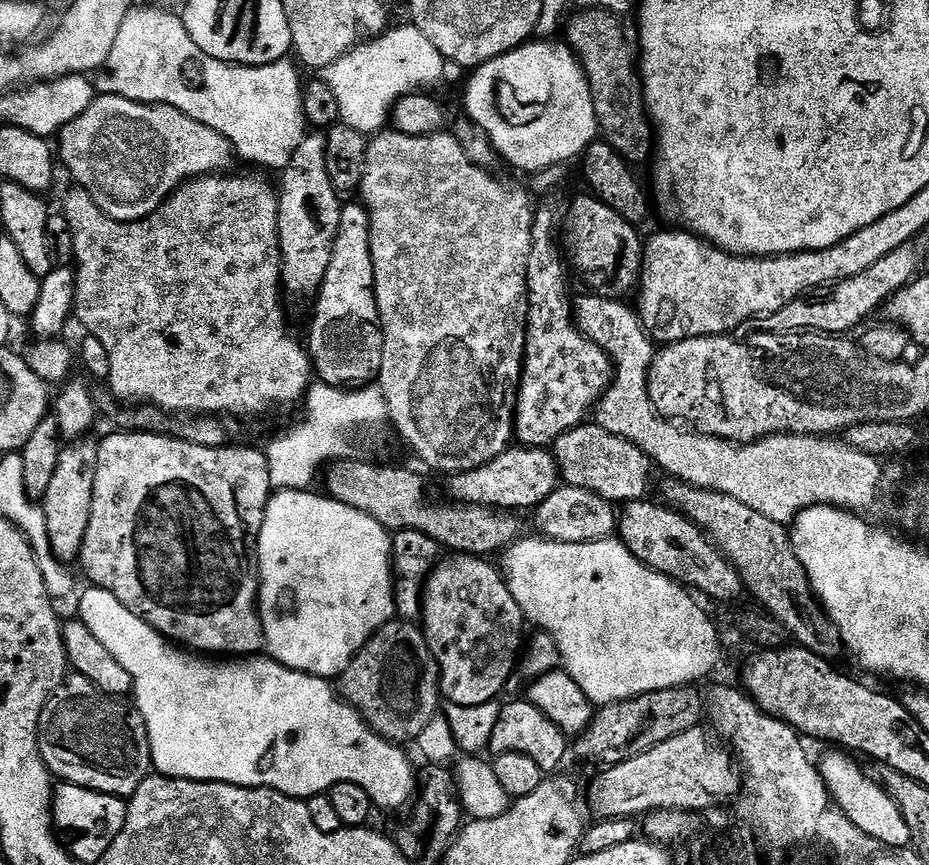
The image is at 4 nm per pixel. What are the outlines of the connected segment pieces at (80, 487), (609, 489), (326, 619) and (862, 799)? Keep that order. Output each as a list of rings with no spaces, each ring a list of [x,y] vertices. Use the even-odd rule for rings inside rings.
[[[81,438],[65,443],[60,450],[54,478],[42,499],[46,534],[50,538],[52,552],[62,562],[75,561],[86,538],[86,526],[90,526],[90,506],[94,502],[94,474],[98,470],[99,443],[92,438]]]
[[[594,422],[580,424],[557,438],[554,455],[559,479],[567,487],[590,490],[617,506],[623,506],[630,500],[645,499],[652,488],[652,459],[634,446],[634,442],[618,438],[618,434],[610,434],[610,430],[602,430],[602,426]]]
[[[305,490],[302,492],[277,491],[269,499],[264,511],[264,521],[260,537],[256,543],[256,562],[258,565],[258,611],[260,625],[264,631],[264,646],[267,655],[277,660],[282,666],[293,668],[299,672],[309,672],[312,676],[325,678],[339,677],[348,668],[348,663],[360,653],[360,647],[375,634],[382,625],[389,623],[396,616],[396,607],[392,597],[392,536],[387,528],[370,514],[362,510],[354,510],[354,506],[346,506],[333,500],[327,494]]]
[[[832,750],[832,753],[830,753],[824,761],[819,761],[820,777],[824,780],[824,785],[828,788],[829,795],[832,796],[835,804],[844,811],[846,818],[848,818],[850,822],[854,822],[854,826],[858,826],[858,830],[866,830],[866,834],[878,838],[889,846],[907,845],[909,843],[908,827],[906,826],[906,822],[900,819],[898,806],[892,801],[891,797],[887,795],[883,786],[873,779],[869,773],[868,777],[851,758],[853,759],[851,755],[845,754],[843,751]]]

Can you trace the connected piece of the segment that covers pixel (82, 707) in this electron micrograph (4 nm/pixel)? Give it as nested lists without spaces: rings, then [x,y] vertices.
[[[103,694],[92,696],[72,696],[69,700],[53,699],[44,708],[38,722],[38,746],[44,759],[44,765],[57,781],[65,784],[77,784],[102,794],[121,798],[131,798],[138,786],[153,771],[150,738],[139,712],[130,710],[116,698]]]

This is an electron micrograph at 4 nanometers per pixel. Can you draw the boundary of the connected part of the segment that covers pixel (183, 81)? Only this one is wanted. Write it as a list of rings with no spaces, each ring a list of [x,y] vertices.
[[[136,6],[128,11],[118,38],[114,38],[110,58],[95,73],[94,87],[102,96],[121,96],[182,110],[194,122],[202,122],[202,126],[210,126],[226,138],[239,159],[241,156],[252,164],[282,170],[306,135],[302,79],[295,67],[288,58],[262,66],[215,60],[190,38],[177,13],[175,16],[160,8]]]

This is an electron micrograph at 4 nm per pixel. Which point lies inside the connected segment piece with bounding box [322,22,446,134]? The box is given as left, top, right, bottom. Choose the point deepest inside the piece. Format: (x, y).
(367, 80)

